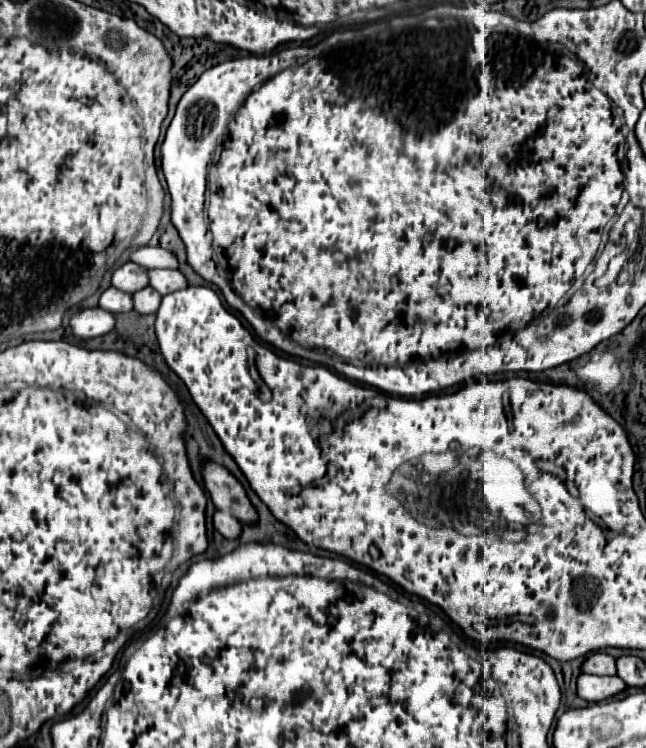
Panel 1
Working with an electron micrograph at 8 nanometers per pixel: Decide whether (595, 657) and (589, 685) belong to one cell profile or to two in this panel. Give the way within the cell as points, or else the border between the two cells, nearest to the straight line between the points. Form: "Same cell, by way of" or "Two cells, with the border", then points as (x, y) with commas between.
Two cells, with the border (583, 673), (606, 676), (617, 675)

